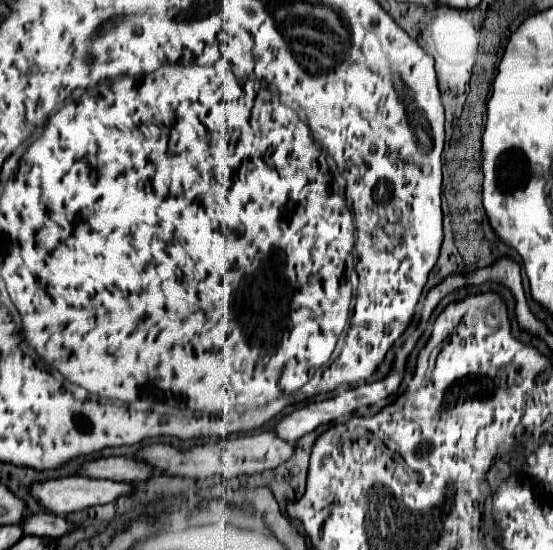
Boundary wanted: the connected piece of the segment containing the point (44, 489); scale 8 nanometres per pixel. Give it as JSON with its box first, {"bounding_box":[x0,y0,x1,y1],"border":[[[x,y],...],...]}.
{"bounding_box":[32,476,134,514],"border":[[[70,476],[62,480],[46,480],[32,486],[32,496],[40,500],[54,514],[68,514],[84,510],[96,504],[114,502],[120,496],[130,496],[134,492],[132,482],[116,480],[94,480],[86,476]]]}

